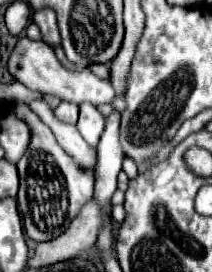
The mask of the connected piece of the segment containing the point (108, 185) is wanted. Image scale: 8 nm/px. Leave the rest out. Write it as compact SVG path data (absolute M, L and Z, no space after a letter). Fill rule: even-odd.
M112 113L106 119L106 129L96 147L98 163L94 167L96 175L94 197L102 207L108 207L116 191L116 175L122 171L122 161L124 161L124 151L118 141L118 125L120 125L120 113Z

